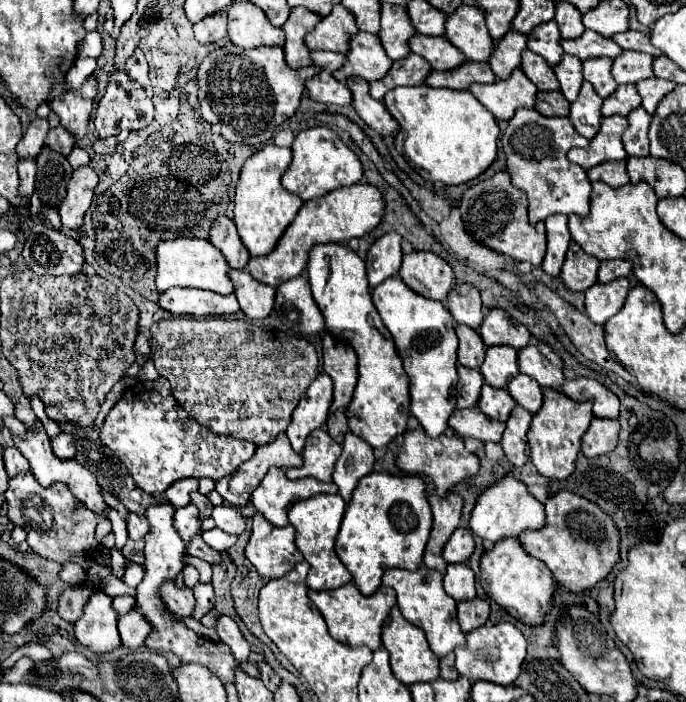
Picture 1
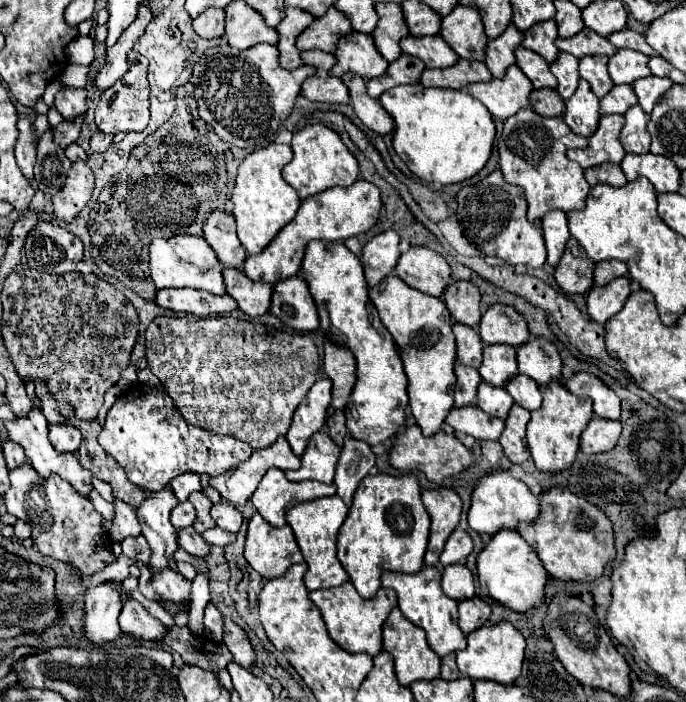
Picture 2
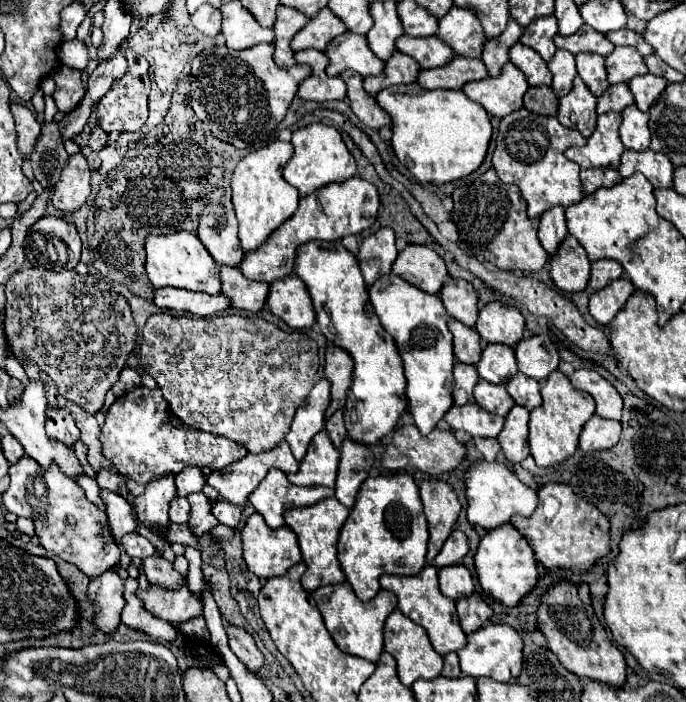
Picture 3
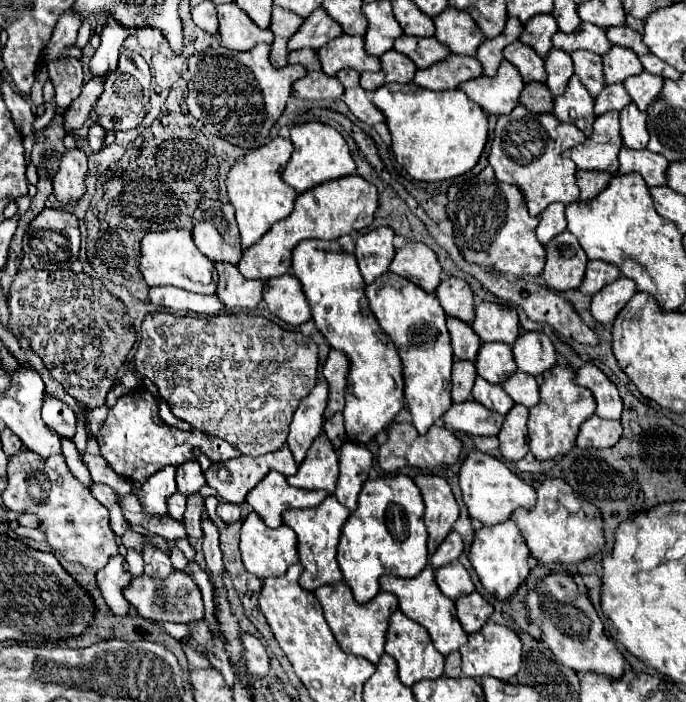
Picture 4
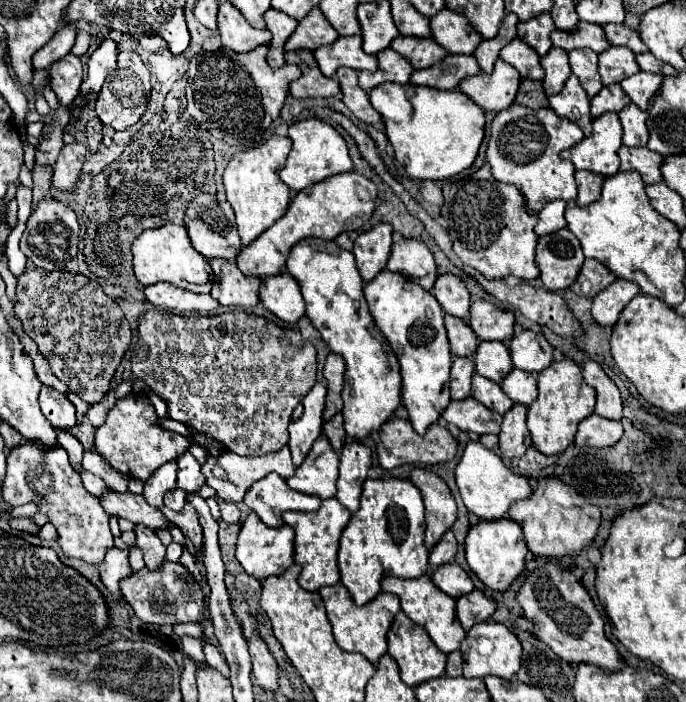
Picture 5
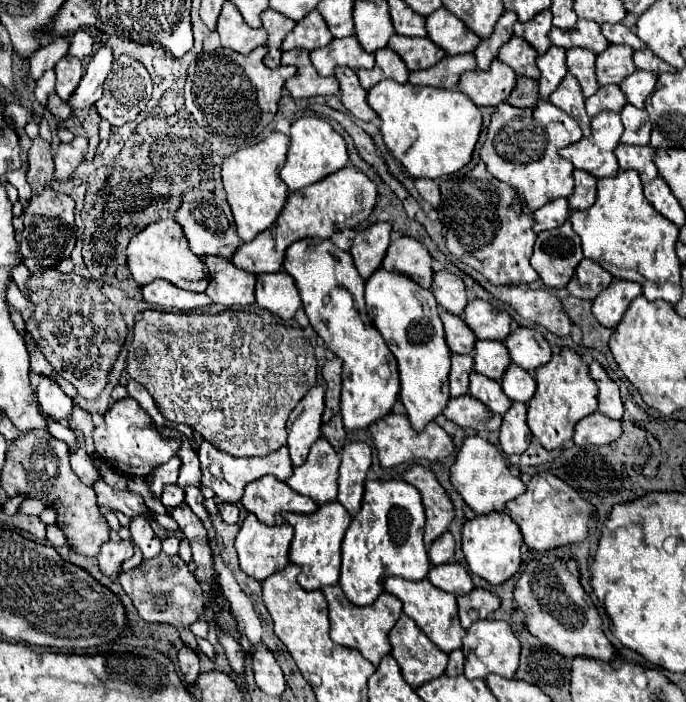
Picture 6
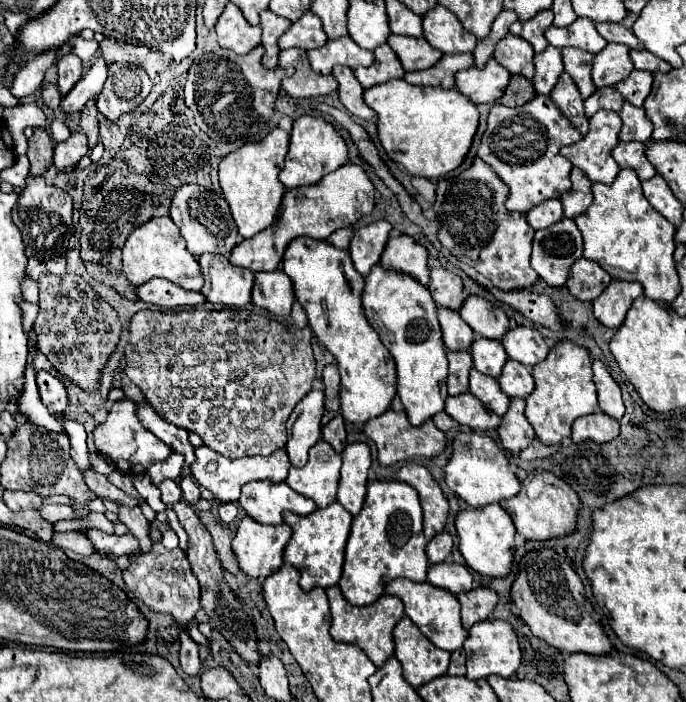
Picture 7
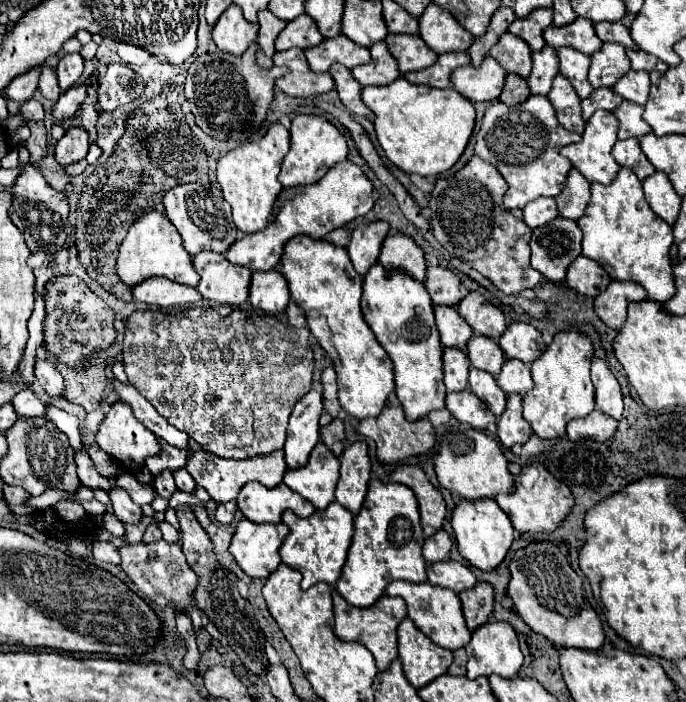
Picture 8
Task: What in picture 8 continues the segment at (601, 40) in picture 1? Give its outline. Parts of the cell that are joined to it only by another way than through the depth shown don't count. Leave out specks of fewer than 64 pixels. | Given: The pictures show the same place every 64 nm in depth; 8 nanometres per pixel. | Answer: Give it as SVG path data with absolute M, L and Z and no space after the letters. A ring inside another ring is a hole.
M576 18L572 24L566 26L548 26L544 30L544 40L552 48L570 46L584 54L592 54L602 46L602 42L594 32L592 20L586 18Z

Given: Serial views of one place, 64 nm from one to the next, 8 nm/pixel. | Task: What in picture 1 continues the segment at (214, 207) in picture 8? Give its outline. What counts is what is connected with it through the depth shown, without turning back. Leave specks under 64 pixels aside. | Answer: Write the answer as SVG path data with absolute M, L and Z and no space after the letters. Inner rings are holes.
M220 216L212 228L210 228L210 238L208 238L226 258L230 268L244 268L250 260L248 250L244 248L244 244L240 242L240 236L236 232L234 220L230 220L228 216Z

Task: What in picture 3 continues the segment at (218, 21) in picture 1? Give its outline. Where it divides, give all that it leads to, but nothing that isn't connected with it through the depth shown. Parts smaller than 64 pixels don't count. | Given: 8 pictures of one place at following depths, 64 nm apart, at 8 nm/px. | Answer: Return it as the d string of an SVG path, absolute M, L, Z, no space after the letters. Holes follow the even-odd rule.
M204 4L192 14L192 24L198 32L206 36L216 36L220 32L220 10L212 4Z

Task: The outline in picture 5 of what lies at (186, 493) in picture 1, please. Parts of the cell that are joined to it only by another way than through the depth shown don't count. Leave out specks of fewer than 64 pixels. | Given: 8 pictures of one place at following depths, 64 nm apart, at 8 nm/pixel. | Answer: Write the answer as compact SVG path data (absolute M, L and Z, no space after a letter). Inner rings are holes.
M186 452L178 458L178 488L186 492L196 492L204 484L204 474L200 472L198 460Z

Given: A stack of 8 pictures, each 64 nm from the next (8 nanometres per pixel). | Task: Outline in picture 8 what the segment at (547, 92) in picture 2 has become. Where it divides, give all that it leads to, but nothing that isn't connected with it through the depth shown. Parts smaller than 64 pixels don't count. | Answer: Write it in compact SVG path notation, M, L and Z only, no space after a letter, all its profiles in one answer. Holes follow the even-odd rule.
M508 74L506 82L504 82L504 88L502 88L502 94L500 94L498 100L508 104L508 106L516 106L516 104L522 104L528 96L530 96L530 90L526 86L526 80L522 76Z

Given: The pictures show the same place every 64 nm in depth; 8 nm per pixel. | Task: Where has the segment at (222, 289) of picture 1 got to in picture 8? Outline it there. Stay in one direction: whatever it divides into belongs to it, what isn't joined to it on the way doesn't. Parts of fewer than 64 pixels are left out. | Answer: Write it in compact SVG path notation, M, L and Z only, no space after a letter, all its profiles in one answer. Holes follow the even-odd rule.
M148 212L130 226L126 238L118 248L116 272L120 280L128 286L136 286L138 282L152 276L164 276L168 280L174 280L186 286L196 286L200 280L200 276L192 266L192 256L182 246L180 234L162 212Z

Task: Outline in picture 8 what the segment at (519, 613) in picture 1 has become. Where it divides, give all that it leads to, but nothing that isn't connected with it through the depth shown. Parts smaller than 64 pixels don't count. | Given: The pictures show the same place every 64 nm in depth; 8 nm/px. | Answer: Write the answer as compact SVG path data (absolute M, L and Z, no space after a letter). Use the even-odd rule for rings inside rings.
M460 500L460 504L452 512L452 528L458 542L458 552L466 558L472 566L482 570L494 570L506 556L508 548L514 540L514 528L508 518L500 510L494 500Z

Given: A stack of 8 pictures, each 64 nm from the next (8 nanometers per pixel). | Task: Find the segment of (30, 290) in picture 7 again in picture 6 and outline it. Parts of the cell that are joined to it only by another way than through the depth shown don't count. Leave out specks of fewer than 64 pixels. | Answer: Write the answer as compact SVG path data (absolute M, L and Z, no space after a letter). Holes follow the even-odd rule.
M22 258L22 262L18 267L12 270L12 277L16 282L19 290L25 296L25 298L29 298L28 289L26 288L26 282L30 277L30 273L24 264L24 258Z

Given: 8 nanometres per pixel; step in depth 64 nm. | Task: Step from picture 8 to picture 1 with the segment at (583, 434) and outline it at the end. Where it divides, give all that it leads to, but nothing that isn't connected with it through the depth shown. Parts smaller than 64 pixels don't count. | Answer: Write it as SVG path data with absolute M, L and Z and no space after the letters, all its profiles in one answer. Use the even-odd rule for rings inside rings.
M592 418L590 428L582 436L582 454L588 456L588 458L608 454L610 450L616 448L618 432L620 432L620 422L618 420Z

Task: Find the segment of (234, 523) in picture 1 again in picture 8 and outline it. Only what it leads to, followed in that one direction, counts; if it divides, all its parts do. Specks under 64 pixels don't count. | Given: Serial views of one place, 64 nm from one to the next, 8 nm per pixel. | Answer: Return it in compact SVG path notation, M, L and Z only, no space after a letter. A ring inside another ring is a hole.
M226 502L226 504L218 504L214 516L220 524L230 524L234 520L234 514L236 514L236 502Z

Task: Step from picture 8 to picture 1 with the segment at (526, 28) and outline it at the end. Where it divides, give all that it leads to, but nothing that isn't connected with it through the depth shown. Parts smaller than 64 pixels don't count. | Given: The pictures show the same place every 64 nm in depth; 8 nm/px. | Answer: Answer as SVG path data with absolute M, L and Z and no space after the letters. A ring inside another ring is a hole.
M554 20L536 26L528 34L528 50L544 56L550 66L556 66L560 62L560 56L562 56L560 32L558 32L558 26Z

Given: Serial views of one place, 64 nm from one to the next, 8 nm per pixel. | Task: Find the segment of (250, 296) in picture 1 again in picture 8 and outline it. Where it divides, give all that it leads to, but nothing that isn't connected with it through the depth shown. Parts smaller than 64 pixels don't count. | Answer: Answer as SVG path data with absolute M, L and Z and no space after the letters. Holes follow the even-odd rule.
M200 252L192 258L200 282L196 290L206 298L220 304L242 304L248 298L252 272L244 266L234 266L224 254Z

